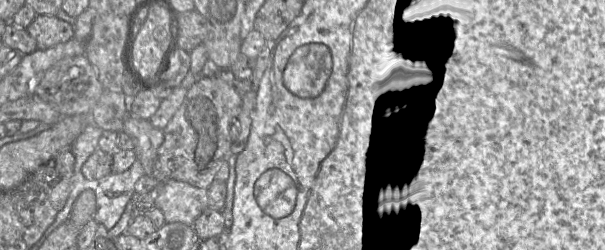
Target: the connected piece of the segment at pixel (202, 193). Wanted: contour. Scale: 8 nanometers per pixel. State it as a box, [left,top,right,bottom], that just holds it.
[155,180,209,225]

